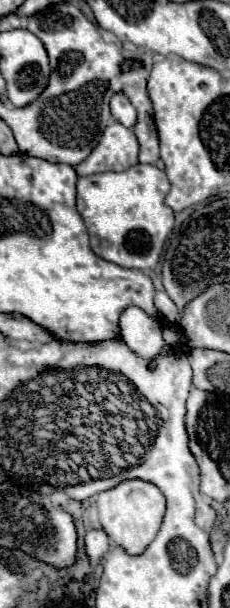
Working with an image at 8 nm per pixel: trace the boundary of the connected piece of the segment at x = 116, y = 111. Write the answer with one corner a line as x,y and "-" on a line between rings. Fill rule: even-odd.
115,93
111,97
111,115
125,127
133,127
137,121
137,111
123,93

